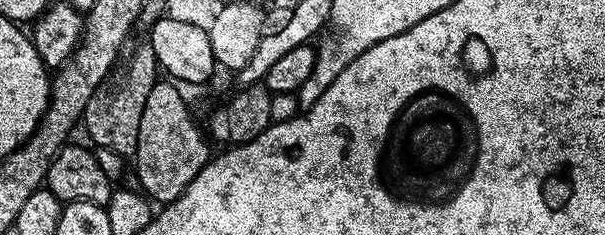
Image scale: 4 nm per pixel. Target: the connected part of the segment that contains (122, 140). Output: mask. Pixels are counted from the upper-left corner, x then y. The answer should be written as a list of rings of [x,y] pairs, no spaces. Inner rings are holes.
[[[147,39],[142,40],[142,43],[137,44],[130,53],[125,71],[125,83],[108,107],[101,106],[100,98],[97,97],[94,97],[87,105],[83,123],[96,148],[109,149],[124,159],[134,158],[138,147],[139,124],[143,109],[145,109],[151,89],[159,80],[160,73],[161,68],[152,45]]]

